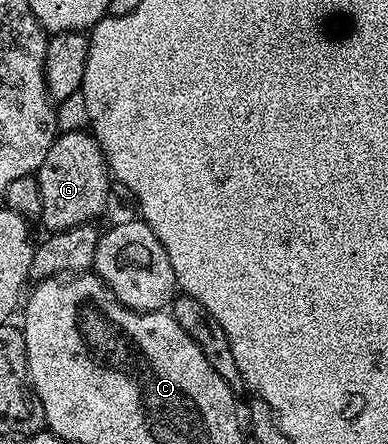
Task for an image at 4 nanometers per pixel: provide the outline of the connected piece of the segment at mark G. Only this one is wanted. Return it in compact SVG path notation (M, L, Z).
M90 131L63 132L55 137L45 162L37 173L41 186L41 214L38 219L47 227L48 233L64 232L82 224L98 221L98 216L111 200L112 177L107 167L107 157Z

